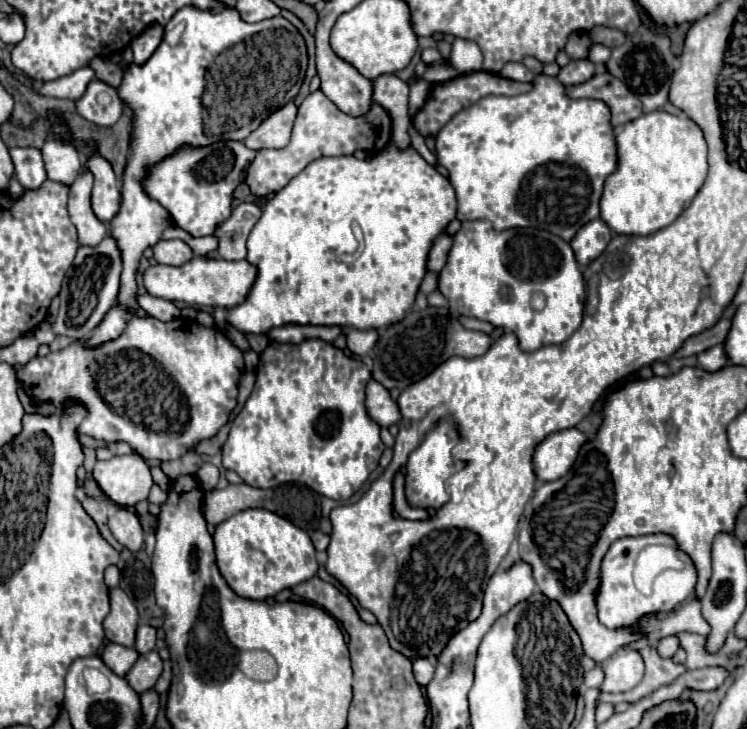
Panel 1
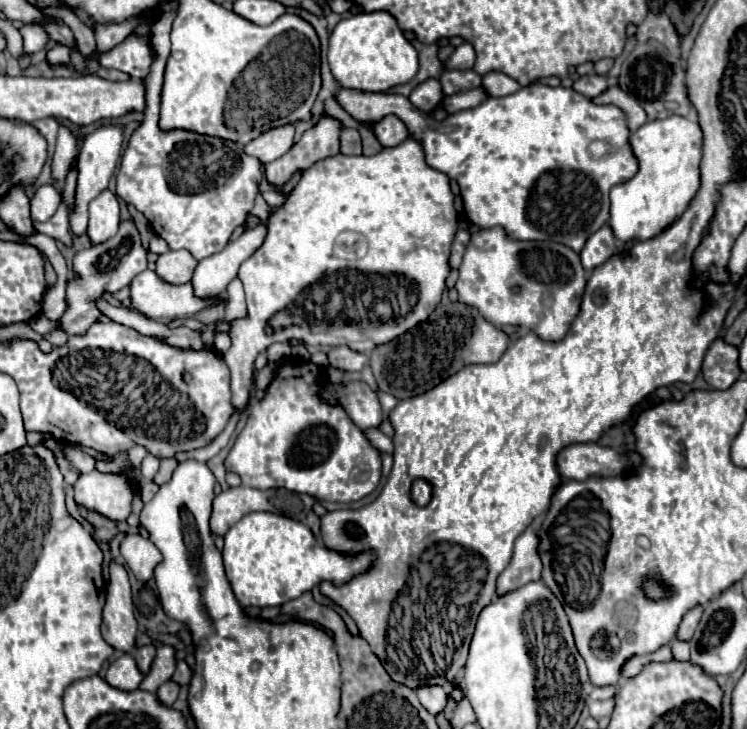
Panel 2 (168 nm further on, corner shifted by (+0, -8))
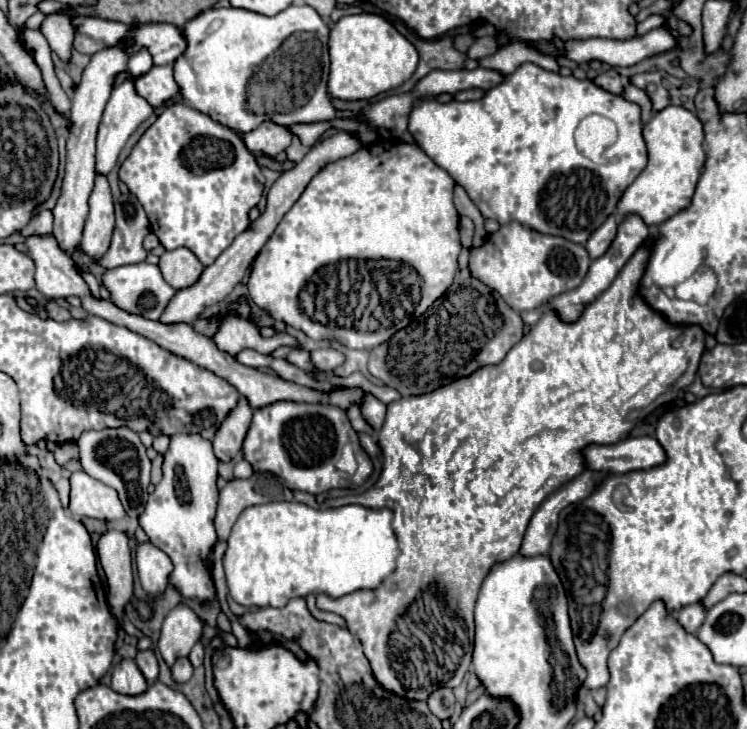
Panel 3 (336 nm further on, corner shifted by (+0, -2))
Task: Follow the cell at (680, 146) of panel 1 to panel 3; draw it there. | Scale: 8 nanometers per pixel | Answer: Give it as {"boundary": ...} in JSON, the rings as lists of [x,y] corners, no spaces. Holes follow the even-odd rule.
{"boundary":[[[671,105],[653,115],[653,119],[643,127],[643,137],[649,151],[649,163],[629,185],[629,189],[625,189],[621,201],[617,203],[617,215],[625,217],[629,213],[637,213],[647,225],[659,225],[691,203],[705,167],[703,125],[695,113],[685,107]]]}

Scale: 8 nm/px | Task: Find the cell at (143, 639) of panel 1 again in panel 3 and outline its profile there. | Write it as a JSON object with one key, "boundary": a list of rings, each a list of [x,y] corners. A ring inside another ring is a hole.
{"boundary":[[[153,649],[139,651],[137,657],[135,657],[135,663],[141,669],[141,673],[143,673],[147,683],[155,683],[157,681],[157,677],[159,677],[159,661],[157,661]]]}

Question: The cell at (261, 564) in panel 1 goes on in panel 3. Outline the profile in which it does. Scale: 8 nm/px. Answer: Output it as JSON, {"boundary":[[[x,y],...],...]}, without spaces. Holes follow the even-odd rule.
{"boundary":[[[299,501],[253,505],[241,513],[227,539],[223,567],[229,593],[245,607],[285,607],[291,599],[311,593],[325,593],[337,599],[359,589],[375,589],[395,571],[393,557],[397,557],[397,541],[391,521],[391,509],[369,509],[363,505],[335,509],[311,509]]]}

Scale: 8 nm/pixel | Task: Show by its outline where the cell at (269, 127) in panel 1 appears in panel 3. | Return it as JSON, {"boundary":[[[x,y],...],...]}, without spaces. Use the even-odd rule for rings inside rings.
{"boundary":[[[263,121],[255,131],[249,131],[245,135],[245,145],[253,153],[265,153],[269,157],[275,157],[277,153],[285,151],[291,143],[293,135],[287,127],[275,125],[271,121]]]}

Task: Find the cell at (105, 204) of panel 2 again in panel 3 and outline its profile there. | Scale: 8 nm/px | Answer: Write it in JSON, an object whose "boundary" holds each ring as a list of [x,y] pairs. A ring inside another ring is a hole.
{"boundary":[[[105,175],[95,177],[95,189],[89,197],[89,217],[83,231],[81,249],[95,265],[111,245],[115,215],[113,215],[113,197]]]}

